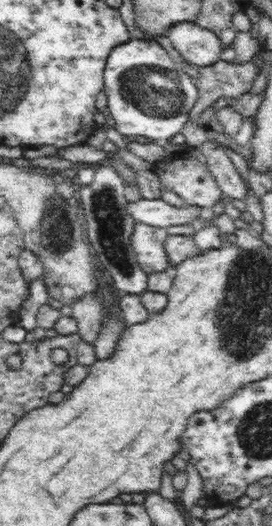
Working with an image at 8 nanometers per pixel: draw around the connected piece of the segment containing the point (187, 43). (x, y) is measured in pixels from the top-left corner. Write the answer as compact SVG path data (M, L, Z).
M180 22L169 30L167 37L170 38L173 47L183 58L198 67L212 66L220 60L220 54L224 48L221 38L211 30L202 28L197 22Z

